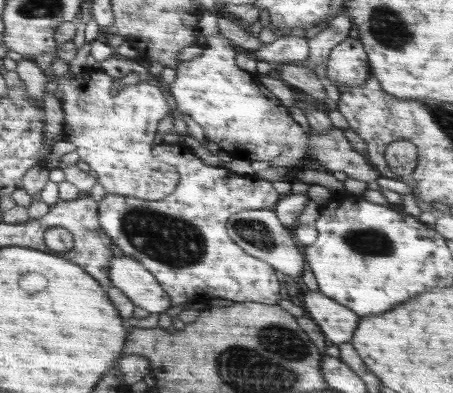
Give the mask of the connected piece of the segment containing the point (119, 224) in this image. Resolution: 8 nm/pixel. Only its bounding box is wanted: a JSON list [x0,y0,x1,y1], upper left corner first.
[99,143,282,305]

